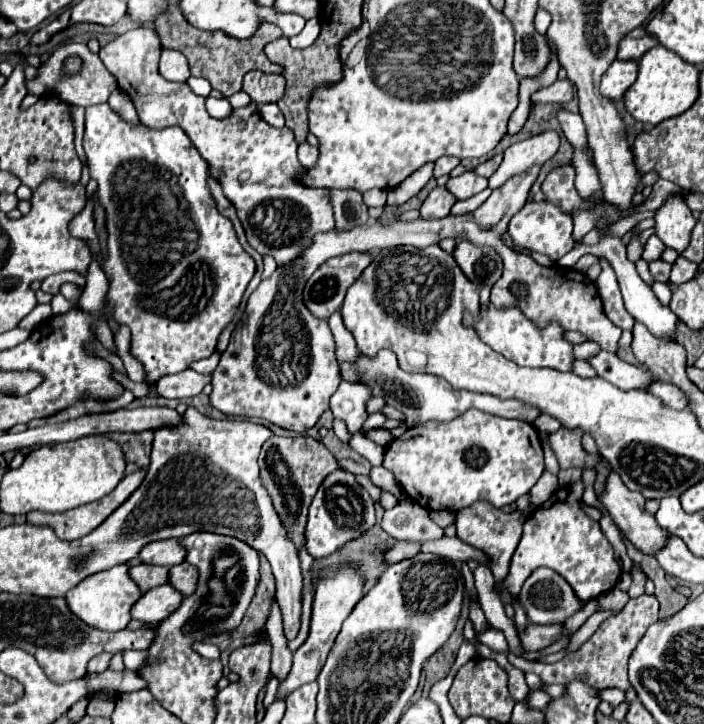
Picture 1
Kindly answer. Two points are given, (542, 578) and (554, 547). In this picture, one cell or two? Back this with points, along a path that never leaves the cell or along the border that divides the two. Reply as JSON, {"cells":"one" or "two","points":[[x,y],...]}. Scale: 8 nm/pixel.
{"cells":"two","points":[[519,603],[519,595],[524,582],[538,568],[544,567],[555,570],[560,574],[572,586],[574,594],[580,600],[580,604],[583,605]]}

